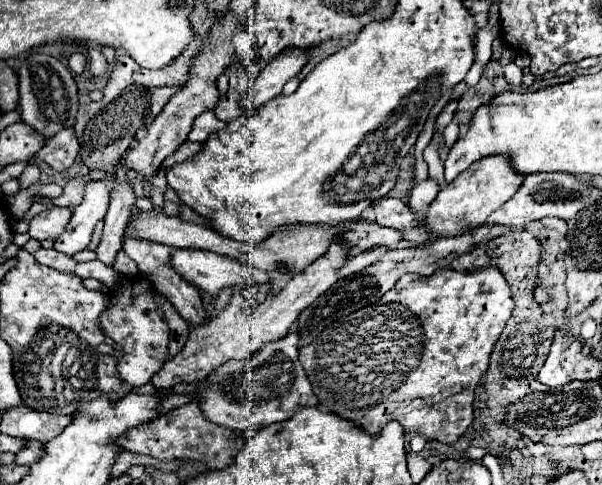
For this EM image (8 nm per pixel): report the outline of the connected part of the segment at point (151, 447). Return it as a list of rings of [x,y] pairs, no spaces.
[[[190,401],[182,407],[176,407],[170,413],[160,415],[160,419],[156,417],[150,423],[132,427],[132,429],[128,429],[128,433],[124,433],[124,437],[120,437],[120,447],[126,451],[152,455],[160,461],[174,459],[174,457],[198,459],[198,461],[204,461],[208,469],[218,469],[218,467],[222,469],[222,467],[230,465],[232,457],[228,457],[228,455],[236,455],[236,451],[242,447],[240,443],[242,443],[242,439],[234,437],[232,431],[208,421],[202,415],[196,401]]]

